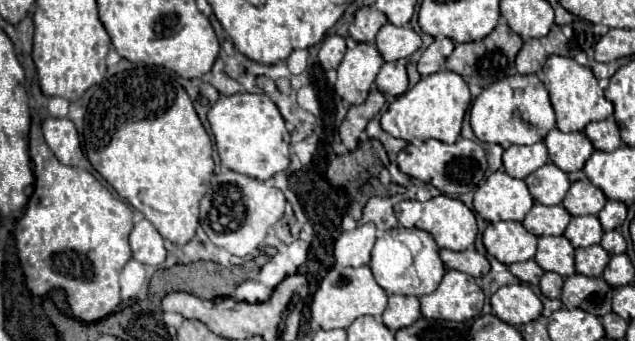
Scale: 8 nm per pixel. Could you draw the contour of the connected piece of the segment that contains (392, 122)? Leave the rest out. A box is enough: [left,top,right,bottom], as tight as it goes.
[380,71,470,143]

